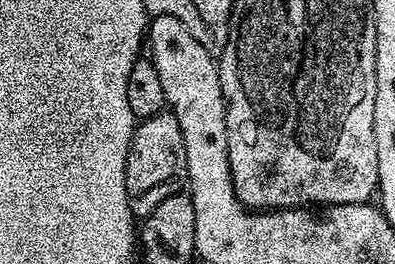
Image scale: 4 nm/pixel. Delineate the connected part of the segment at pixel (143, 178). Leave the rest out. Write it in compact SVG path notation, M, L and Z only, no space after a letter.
M165 109L154 117L139 120L126 157L126 197L133 216L143 221L162 205L162 201L166 201L166 197L177 194L187 178L186 145L182 141L182 129L178 129L178 121L171 110Z

